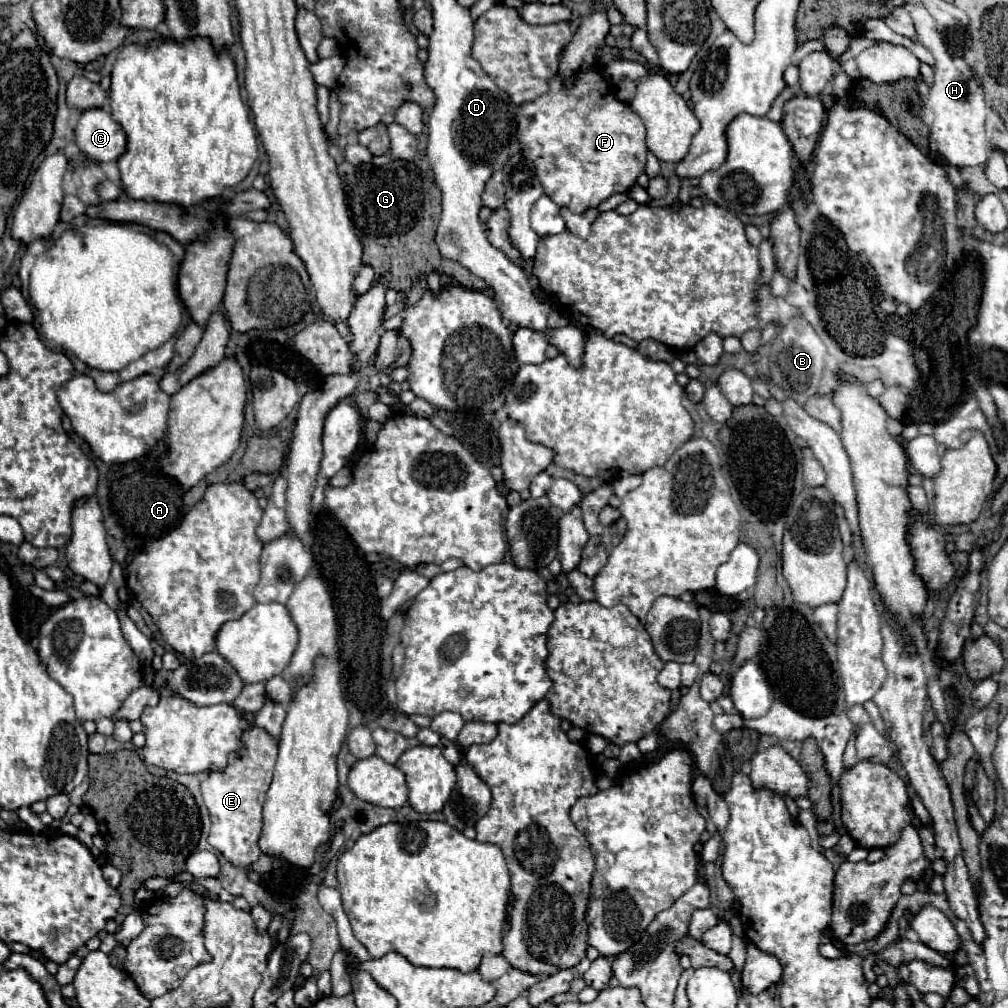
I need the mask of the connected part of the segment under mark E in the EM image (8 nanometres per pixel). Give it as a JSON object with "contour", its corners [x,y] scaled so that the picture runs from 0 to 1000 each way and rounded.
{"contour":[[[257,721],[245,723],[241,727],[241,735],[243,743],[227,749],[225,763],[207,767],[207,773],[199,779],[199,787],[209,807],[207,836],[215,844],[219,844],[227,856],[235,860],[249,860],[249,856],[253,856],[259,848],[259,842],[255,838],[261,820],[259,803],[263,795],[263,785],[269,779],[277,735]]]}

